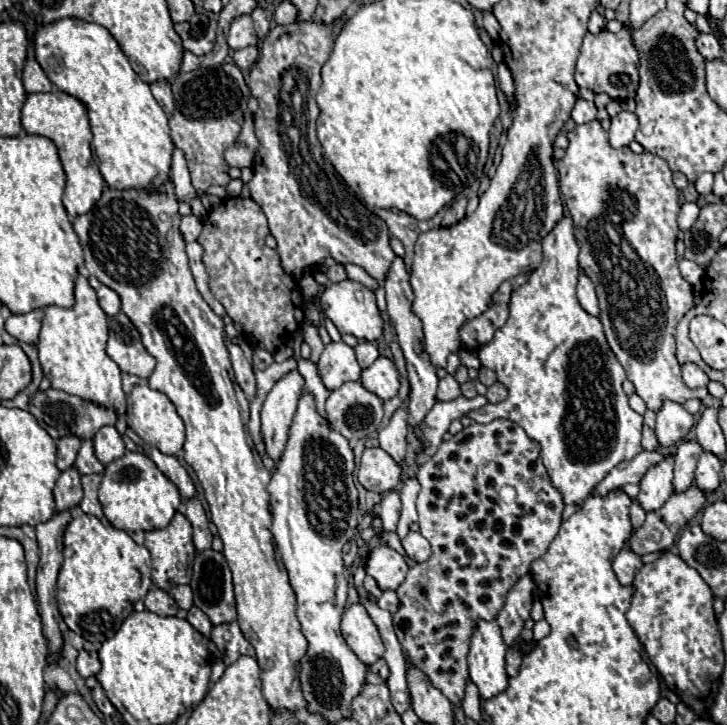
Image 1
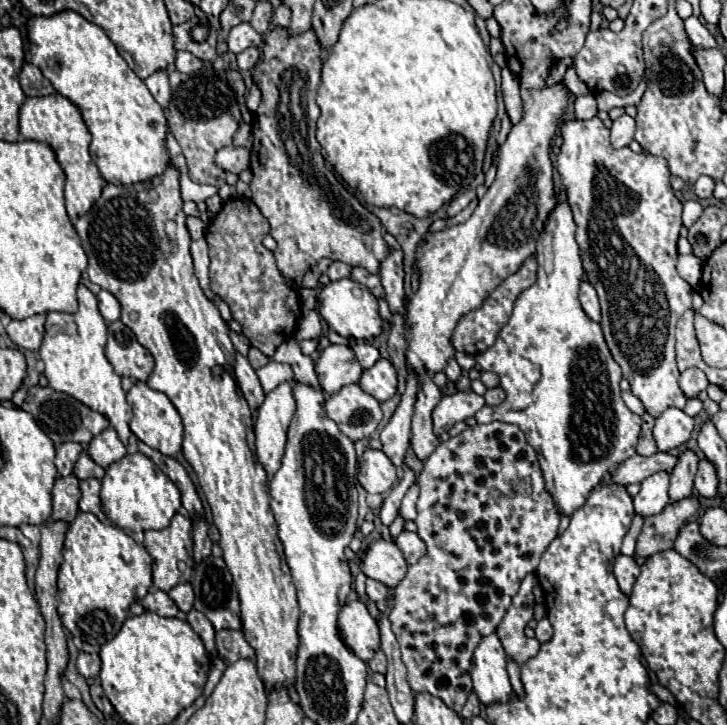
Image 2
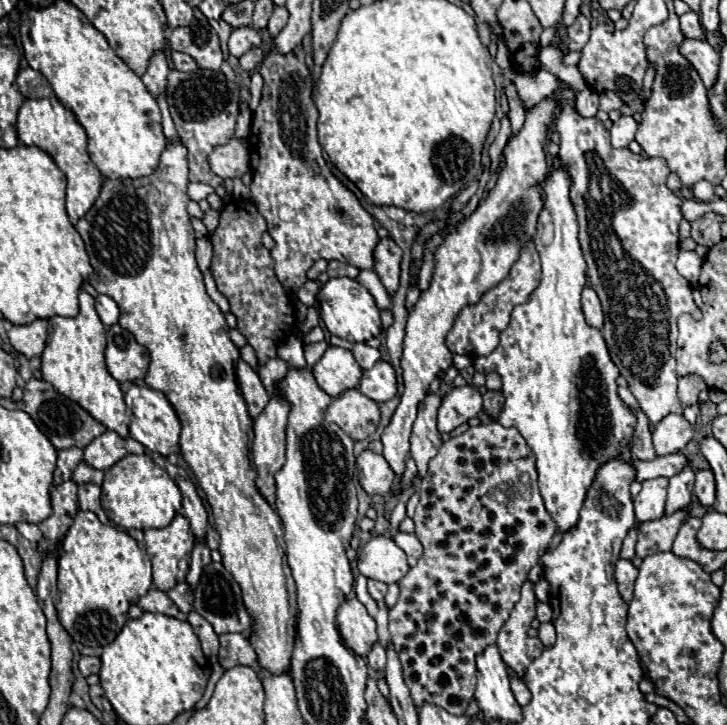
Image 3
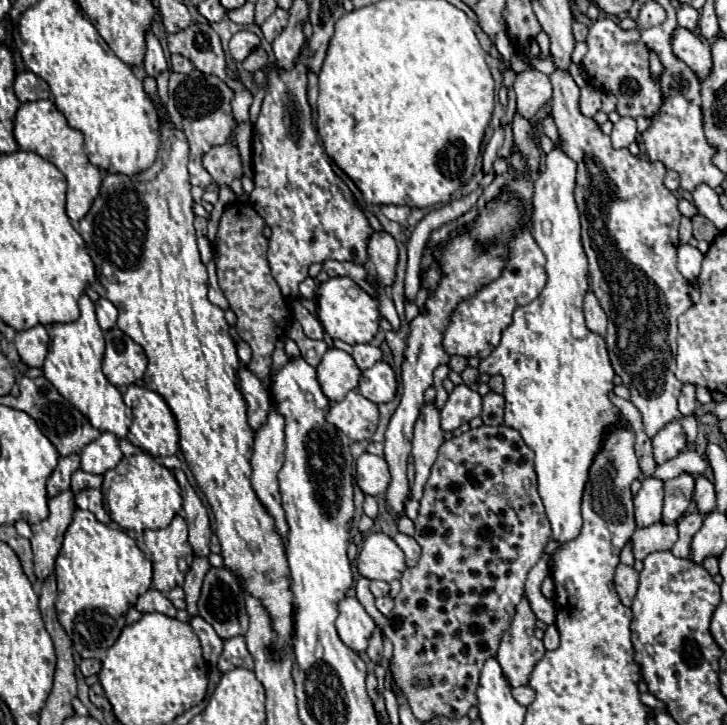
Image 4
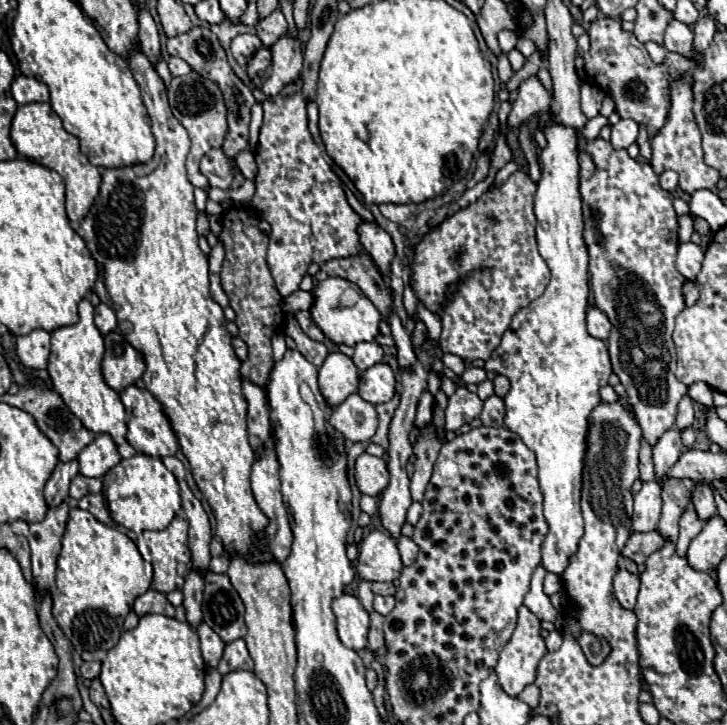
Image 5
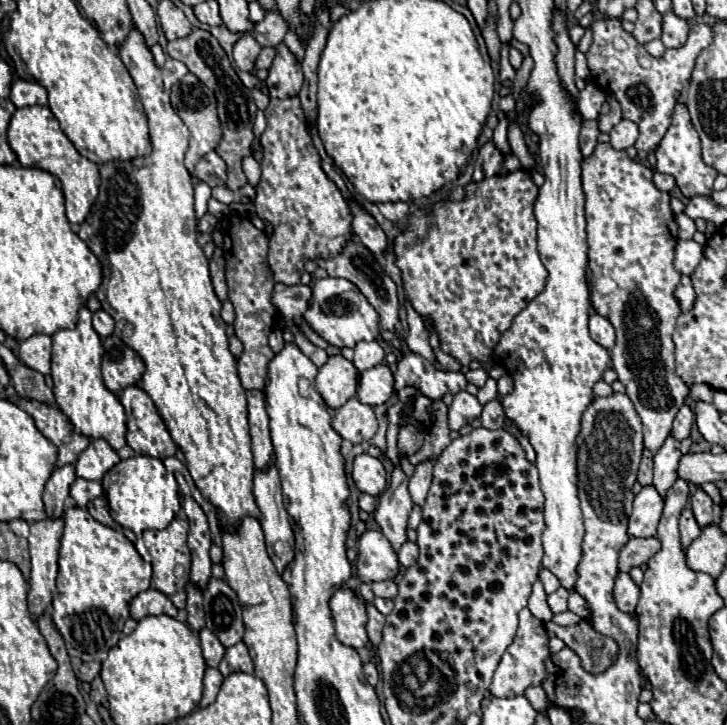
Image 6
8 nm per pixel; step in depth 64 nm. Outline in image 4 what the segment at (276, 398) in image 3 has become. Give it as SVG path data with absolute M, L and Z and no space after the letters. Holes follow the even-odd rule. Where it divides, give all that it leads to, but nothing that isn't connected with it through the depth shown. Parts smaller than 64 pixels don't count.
M276 406L270 408L266 422L256 430L254 438L254 450L252 450L252 486L260 498L260 502L268 508L270 516L276 520L276 530L284 536L284 512L280 512L280 492L276 488L276 476L284 464L284 416L276 410Z

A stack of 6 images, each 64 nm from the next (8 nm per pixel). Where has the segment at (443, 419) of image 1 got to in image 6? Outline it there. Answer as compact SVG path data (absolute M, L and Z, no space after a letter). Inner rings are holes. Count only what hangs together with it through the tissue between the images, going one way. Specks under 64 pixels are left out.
M466 390L456 392L452 404L448 406L448 424L450 430L460 430L464 424L470 424L482 412L482 404L476 396L468 394Z

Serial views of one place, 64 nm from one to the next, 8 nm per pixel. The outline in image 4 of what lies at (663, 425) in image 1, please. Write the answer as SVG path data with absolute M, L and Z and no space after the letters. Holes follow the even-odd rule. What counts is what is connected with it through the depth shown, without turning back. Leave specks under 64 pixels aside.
M678 420L668 422L652 438L652 446L654 446L654 460L658 464L662 464L664 460L670 460L672 456L680 454L686 448L686 432L684 432L682 424Z

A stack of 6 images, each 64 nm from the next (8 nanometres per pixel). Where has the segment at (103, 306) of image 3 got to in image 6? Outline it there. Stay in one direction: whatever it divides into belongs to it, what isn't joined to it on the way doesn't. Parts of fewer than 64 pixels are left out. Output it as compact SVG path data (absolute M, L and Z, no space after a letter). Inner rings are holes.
M102 308L92 314L92 322L94 322L94 330L102 338L106 338L106 336L110 336L114 332L114 318L108 312L104 312Z

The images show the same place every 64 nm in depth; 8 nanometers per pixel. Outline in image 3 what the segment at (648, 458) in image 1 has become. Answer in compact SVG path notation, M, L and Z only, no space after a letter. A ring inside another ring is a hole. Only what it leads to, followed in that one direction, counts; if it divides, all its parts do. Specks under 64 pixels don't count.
M666 454L666 456L656 456L654 460L638 460L632 458L632 468L636 470L636 480L644 482L656 476L666 476L672 478L676 472L680 472L680 468L684 468L684 464L688 464L688 458L684 454Z

